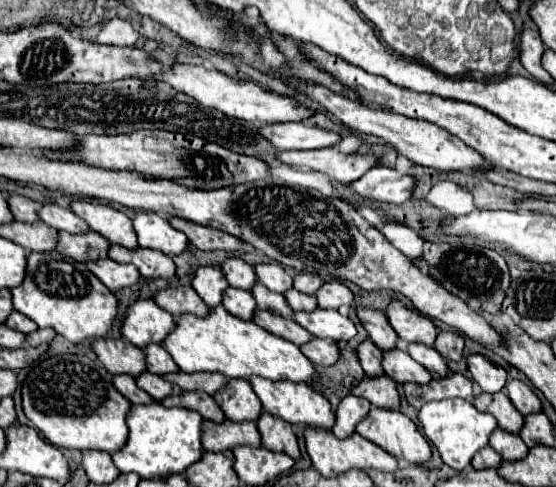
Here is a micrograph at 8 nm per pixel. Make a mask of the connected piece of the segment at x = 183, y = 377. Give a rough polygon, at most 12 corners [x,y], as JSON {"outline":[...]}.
{"outline":[[168,373],[182,391],[214,395],[228,379],[212,373]]}

